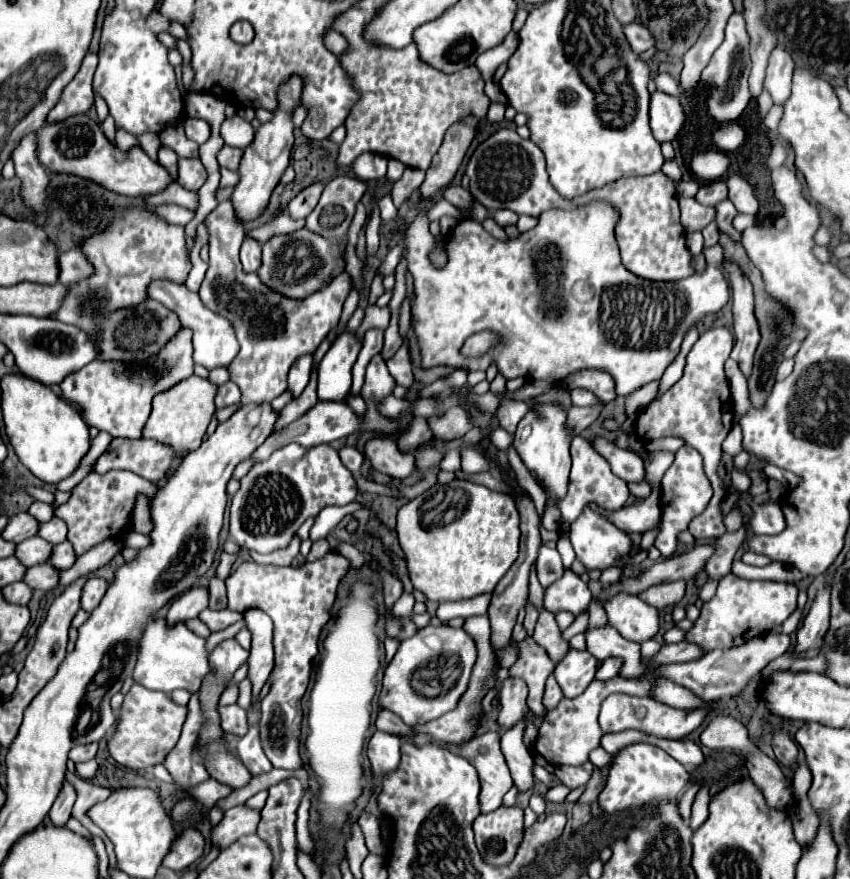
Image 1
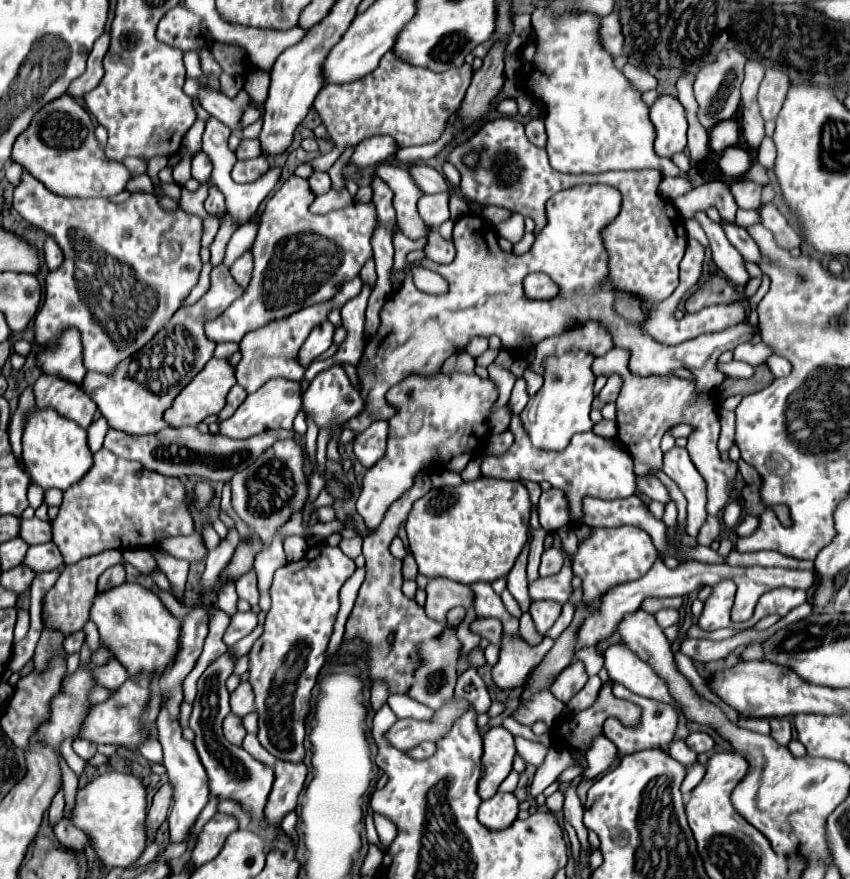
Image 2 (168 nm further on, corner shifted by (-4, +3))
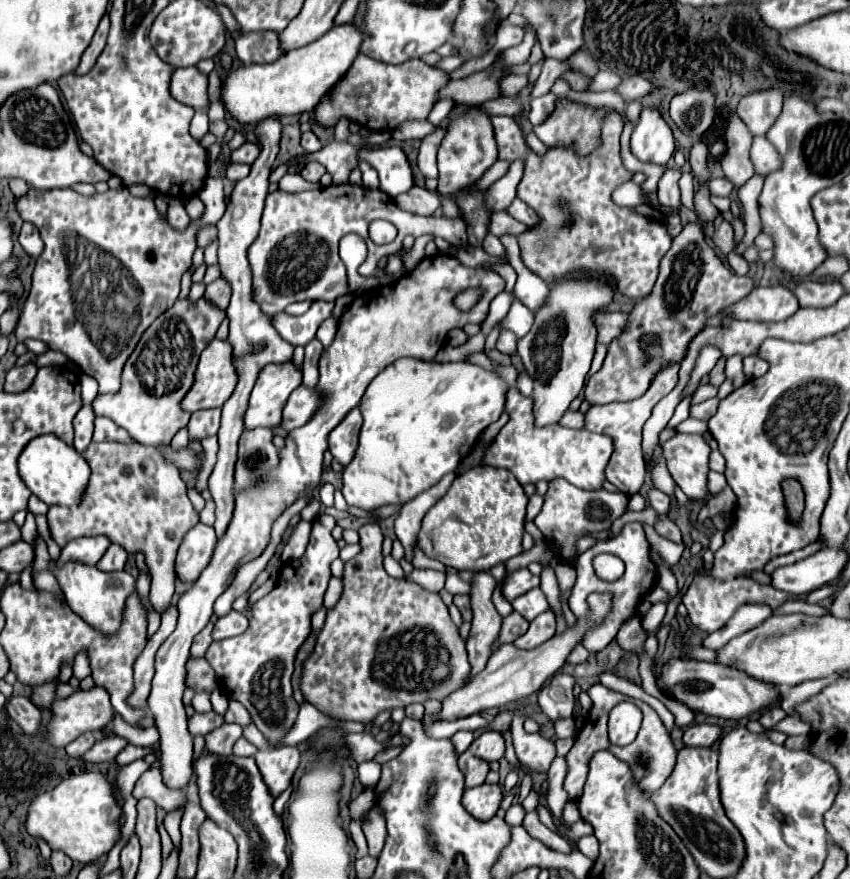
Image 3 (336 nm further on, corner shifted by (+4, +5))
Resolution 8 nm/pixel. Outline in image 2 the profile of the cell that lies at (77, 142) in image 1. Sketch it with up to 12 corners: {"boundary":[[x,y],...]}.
{"boundary":[[45,104],[11,160],[57,196],[123,192],[129,170],[103,158],[89,112]]}

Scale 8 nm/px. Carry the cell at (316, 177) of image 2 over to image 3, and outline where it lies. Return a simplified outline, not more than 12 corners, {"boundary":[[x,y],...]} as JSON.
{"boundary":[[309,162],[301,176],[319,184],[325,168],[319,162]]}

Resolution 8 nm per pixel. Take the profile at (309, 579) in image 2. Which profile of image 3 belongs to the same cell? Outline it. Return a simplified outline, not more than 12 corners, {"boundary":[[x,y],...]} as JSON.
{"boundary":[[319,514],[299,560],[205,660],[271,746],[339,546]]}

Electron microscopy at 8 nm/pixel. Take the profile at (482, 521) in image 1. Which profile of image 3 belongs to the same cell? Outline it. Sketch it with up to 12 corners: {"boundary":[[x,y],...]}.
{"boundary":[[471,468],[425,514],[417,544],[455,570],[523,552],[527,496]]}

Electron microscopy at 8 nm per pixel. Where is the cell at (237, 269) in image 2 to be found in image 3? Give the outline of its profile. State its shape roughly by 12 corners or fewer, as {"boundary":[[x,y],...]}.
{"boundary":[[223,276],[207,286],[205,296],[225,310],[231,286]]}

